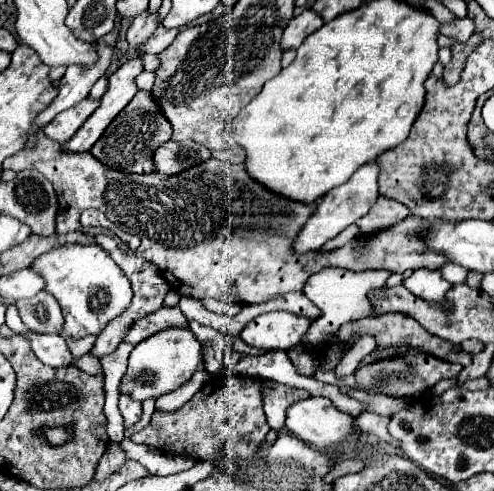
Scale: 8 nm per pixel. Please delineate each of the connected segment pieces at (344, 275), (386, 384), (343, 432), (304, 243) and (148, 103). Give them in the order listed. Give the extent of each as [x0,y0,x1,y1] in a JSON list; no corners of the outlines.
[[302,267,391,349],[355,351,463,397],[285,397,355,449],[293,161,379,253],[91,91,171,173]]

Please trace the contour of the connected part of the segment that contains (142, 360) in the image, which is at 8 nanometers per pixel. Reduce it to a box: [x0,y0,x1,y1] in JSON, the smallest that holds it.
[119,329,201,403]

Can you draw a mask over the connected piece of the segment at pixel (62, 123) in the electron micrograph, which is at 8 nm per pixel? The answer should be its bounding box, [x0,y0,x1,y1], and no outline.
[45,99,99,143]

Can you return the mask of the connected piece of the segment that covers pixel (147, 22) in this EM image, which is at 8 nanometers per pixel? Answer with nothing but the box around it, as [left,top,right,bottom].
[127,11,159,47]

